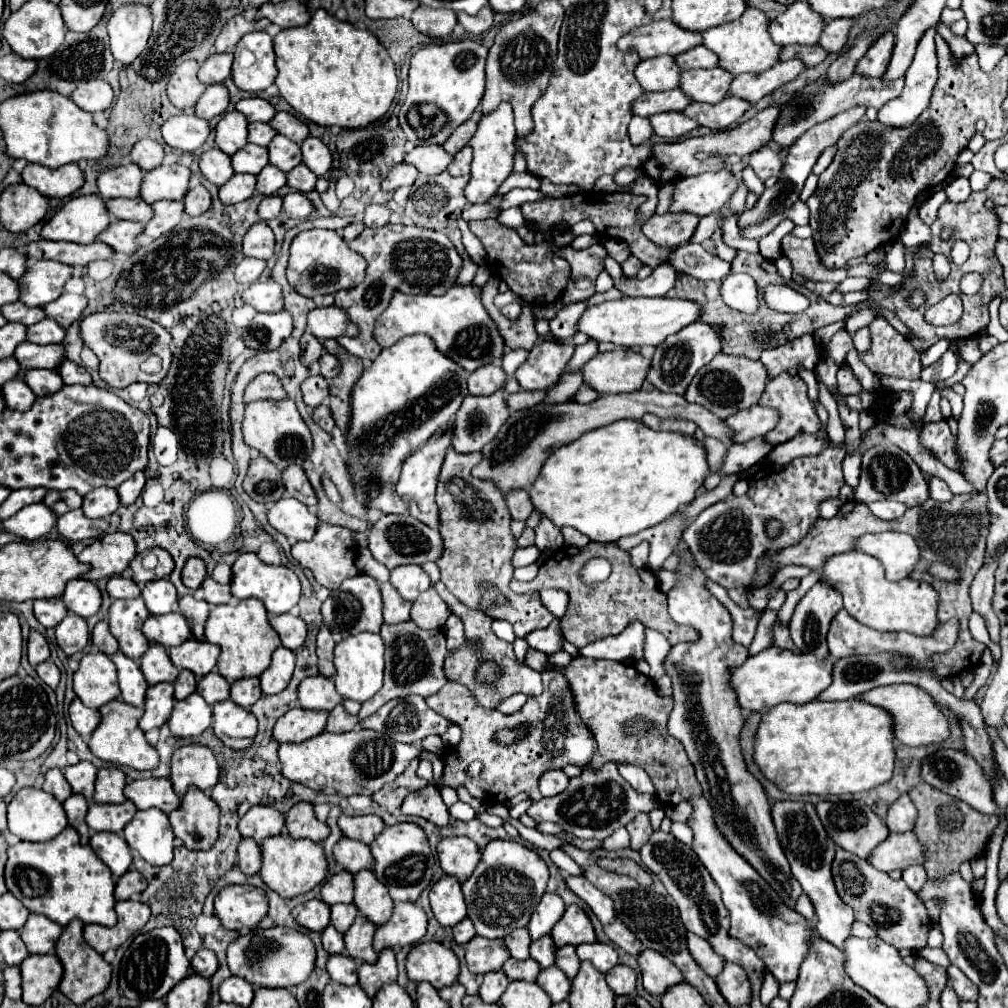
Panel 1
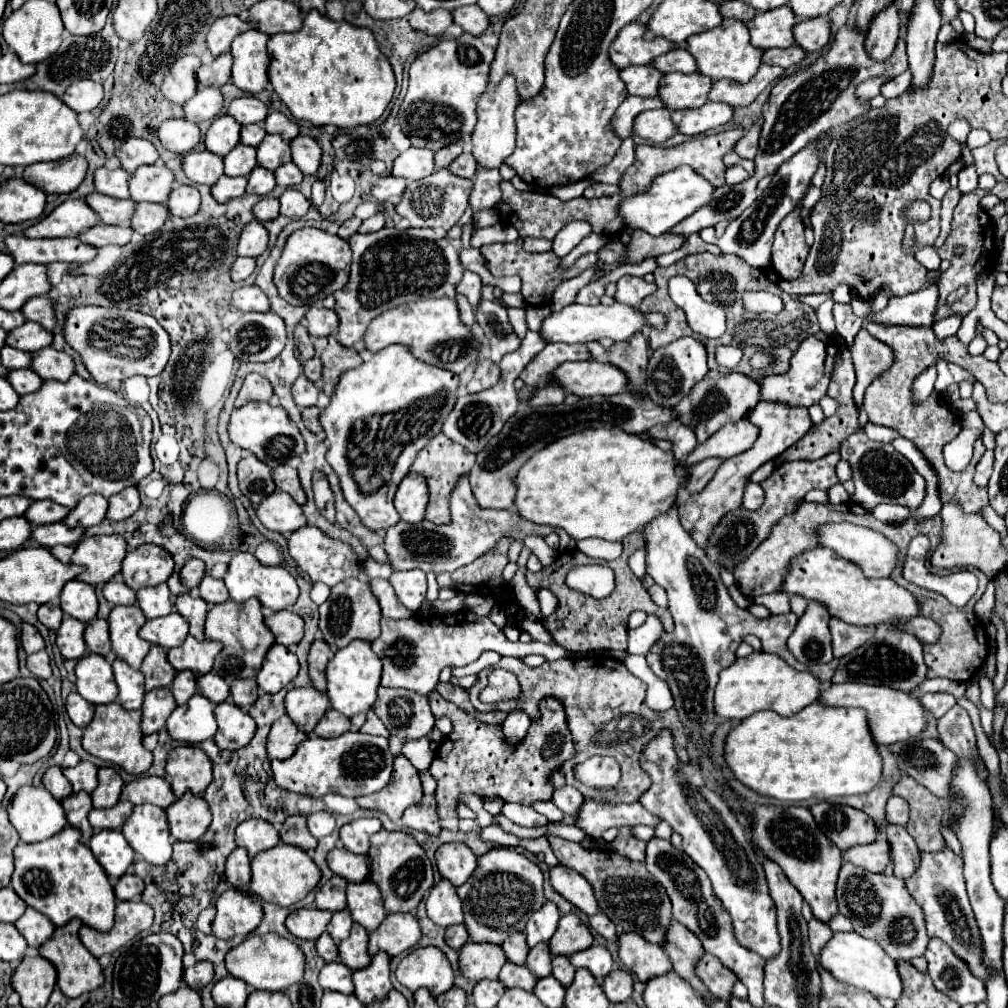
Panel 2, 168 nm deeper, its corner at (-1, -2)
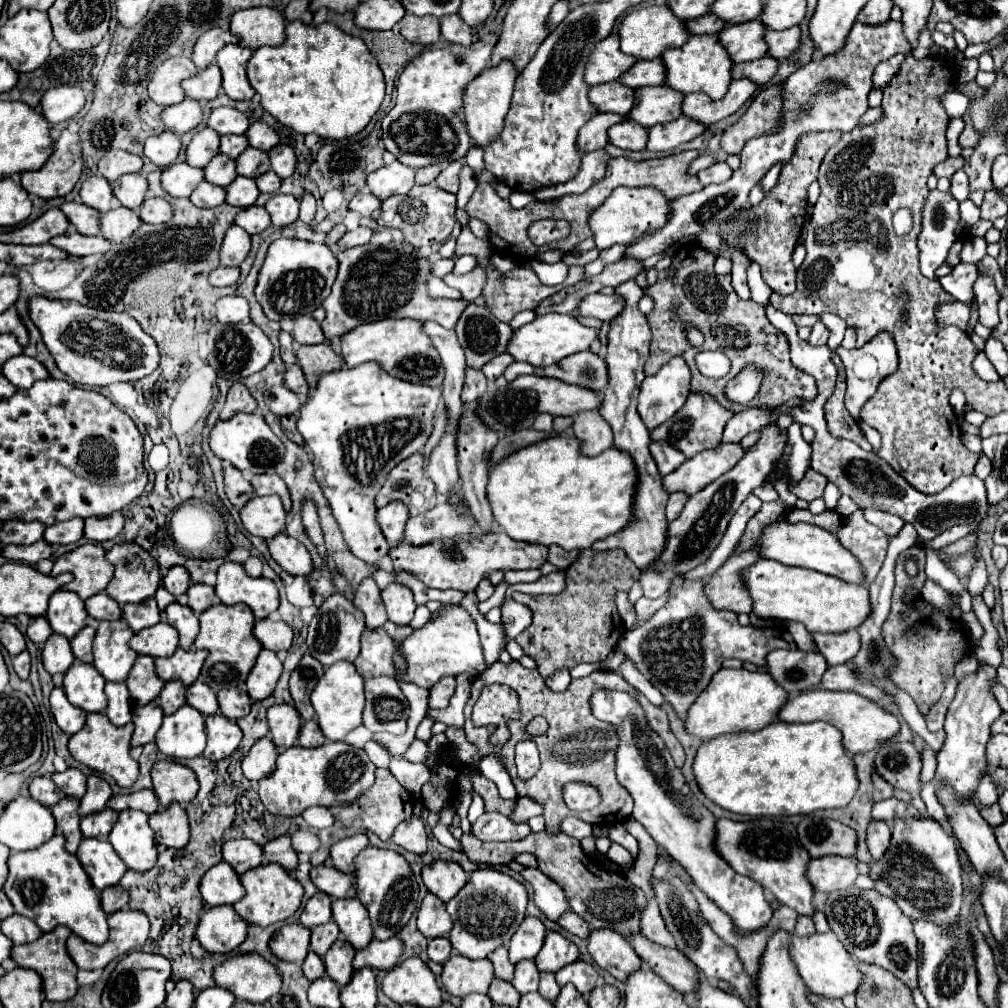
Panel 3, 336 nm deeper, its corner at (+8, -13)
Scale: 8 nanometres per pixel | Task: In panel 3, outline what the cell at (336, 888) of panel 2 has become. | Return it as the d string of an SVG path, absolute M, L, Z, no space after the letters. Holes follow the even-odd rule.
M315 892L307 900L299 920L305 928L315 928L319 924L329 922L331 920L331 898L325 892Z

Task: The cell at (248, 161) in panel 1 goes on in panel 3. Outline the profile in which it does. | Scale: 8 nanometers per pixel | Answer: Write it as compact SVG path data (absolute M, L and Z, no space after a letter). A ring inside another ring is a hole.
M217 154L205 168L203 168L205 180L217 186L227 186L231 184L231 180L235 180L237 172L235 172L235 162L229 156Z

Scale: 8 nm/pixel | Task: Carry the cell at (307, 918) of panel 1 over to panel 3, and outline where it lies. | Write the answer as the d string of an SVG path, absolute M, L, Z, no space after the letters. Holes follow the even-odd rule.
M301 924L281 926L269 942L269 948L275 958L285 962L303 962L309 952L311 930Z

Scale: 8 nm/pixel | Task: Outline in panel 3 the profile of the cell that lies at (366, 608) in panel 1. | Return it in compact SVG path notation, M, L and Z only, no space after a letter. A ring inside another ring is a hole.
M341 594L329 596L315 612L311 624L309 624L309 636L307 636L307 646L309 654L319 660L323 666L331 666L339 660L353 662L359 654L359 638L361 632L365 630L365 616L353 604L343 598Z

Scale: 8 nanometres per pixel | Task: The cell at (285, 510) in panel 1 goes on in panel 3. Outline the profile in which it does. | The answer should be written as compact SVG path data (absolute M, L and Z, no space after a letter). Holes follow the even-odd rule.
M253 496L239 514L245 530L253 536L269 540L285 530L285 510L279 496Z

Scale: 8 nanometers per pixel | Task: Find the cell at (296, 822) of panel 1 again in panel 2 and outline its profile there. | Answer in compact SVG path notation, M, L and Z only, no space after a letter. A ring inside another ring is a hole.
M290 815L280 829L280 837L284 839L284 843L296 845L308 853L314 851L318 845L318 839L308 831L304 815Z

